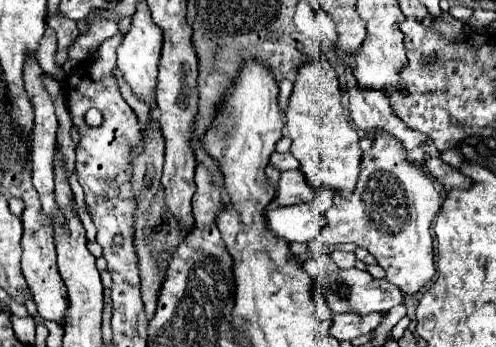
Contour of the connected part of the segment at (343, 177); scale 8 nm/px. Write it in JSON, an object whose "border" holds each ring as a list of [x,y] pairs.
{"border":[[[327,59],[303,63],[297,69],[293,93],[285,111],[287,135],[293,139],[291,153],[301,163],[301,171],[315,189],[331,189],[349,195],[359,177],[361,149],[359,135],[351,127],[341,105],[337,73]]]}

